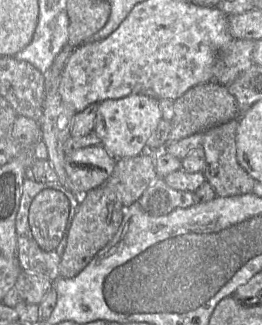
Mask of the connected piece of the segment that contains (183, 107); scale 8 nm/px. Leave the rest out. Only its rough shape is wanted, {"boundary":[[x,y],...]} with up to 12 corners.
{"boundary":[[211,81],[174,101],[167,143],[238,118],[226,85]]}

